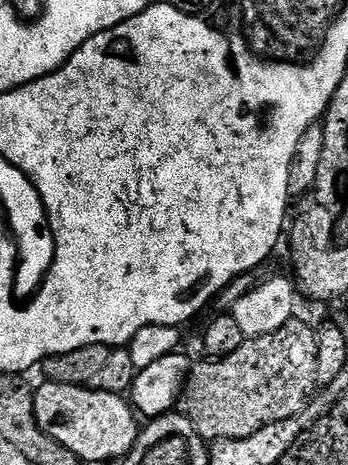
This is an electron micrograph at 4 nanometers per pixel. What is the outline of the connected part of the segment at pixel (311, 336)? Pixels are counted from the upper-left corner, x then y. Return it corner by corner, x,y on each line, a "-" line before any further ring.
289,321
277,332
269,332
269,336
246,339
229,356
192,365
181,410
204,442
248,438
266,426
296,418
306,410
319,380
317,330
314,325
299,321

